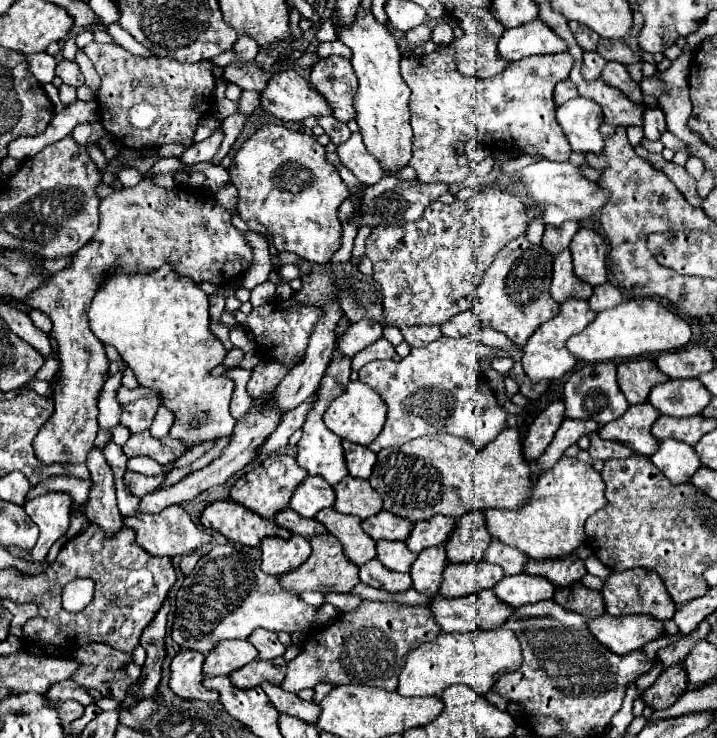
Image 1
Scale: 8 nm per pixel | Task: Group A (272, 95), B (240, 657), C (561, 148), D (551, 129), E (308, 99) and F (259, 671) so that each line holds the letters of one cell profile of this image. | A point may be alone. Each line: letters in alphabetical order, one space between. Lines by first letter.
A E
B
C D
F

